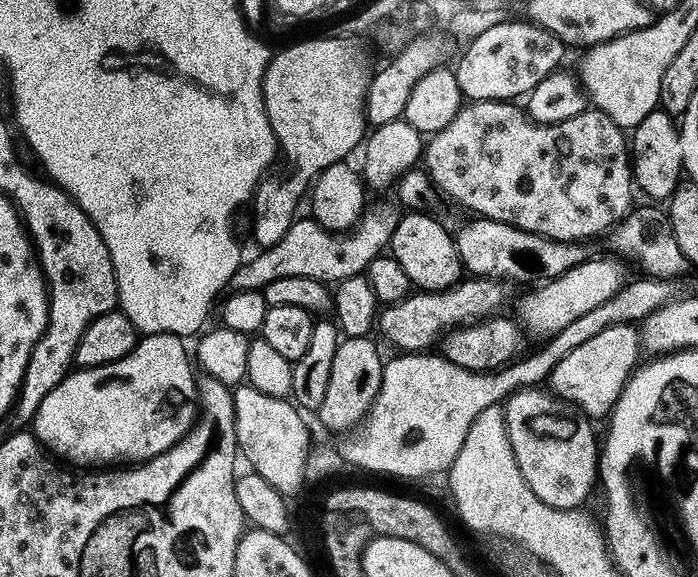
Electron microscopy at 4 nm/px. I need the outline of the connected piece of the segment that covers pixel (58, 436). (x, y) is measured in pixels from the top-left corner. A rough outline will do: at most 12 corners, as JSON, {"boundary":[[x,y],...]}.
{"boundary":[[174,334],[69,371],[32,435],[72,466],[143,462],[198,415]]}

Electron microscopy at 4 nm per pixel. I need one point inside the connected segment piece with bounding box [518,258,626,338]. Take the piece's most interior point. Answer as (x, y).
(544, 312)

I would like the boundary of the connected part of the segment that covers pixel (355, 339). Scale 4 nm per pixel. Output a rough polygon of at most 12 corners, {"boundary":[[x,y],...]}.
{"boundary":[[368,336],[341,339],[318,409],[337,434],[355,429],[382,386]]}

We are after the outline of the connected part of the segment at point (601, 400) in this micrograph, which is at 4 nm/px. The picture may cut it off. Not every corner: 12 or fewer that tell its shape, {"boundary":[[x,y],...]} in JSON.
{"boundary":[[612,325],[554,366],[551,391],[607,417],[642,356]]}

